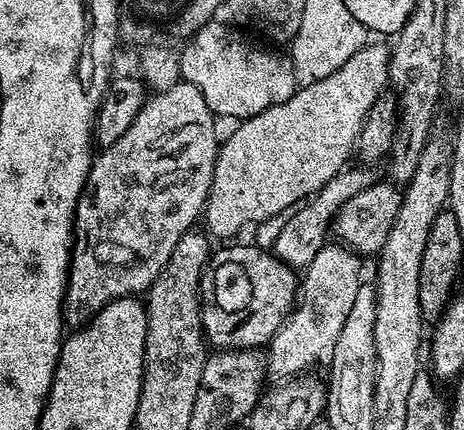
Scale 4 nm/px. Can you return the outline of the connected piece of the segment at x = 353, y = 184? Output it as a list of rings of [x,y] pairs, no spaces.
[[[345,168],[339,170],[317,194],[307,199],[306,204],[301,205],[299,209],[289,213],[287,217],[283,219],[283,221],[285,220],[284,227],[276,234],[274,253],[276,257],[280,258],[286,265],[293,268],[307,268],[314,260],[314,256],[318,256],[320,249],[326,245],[327,238],[324,237],[330,234],[330,231],[333,229],[336,213],[338,213],[351,198],[358,196],[358,192],[362,192],[367,186],[372,185],[374,181],[373,175],[368,175],[364,170],[352,169],[353,168]]]

